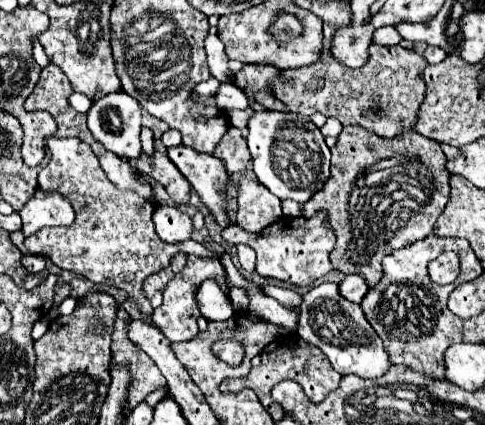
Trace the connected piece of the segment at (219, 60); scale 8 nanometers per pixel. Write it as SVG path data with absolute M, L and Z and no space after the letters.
M208 35L205 39L205 51L207 51L207 63L211 69L211 75L219 81L233 83L233 73L227 67L227 55L225 46L218 35Z

